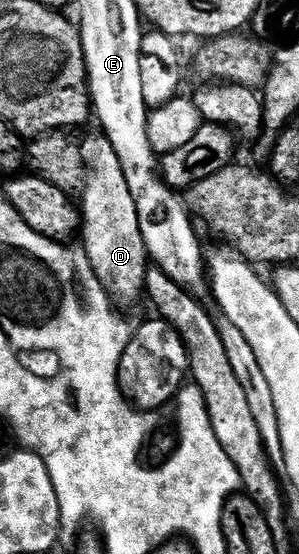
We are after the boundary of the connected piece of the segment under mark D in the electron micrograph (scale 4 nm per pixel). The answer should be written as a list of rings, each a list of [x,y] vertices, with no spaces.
[[[97,136],[81,140],[79,144],[86,166],[85,185],[81,192],[81,237],[94,281],[103,288],[110,305],[123,313],[133,309],[141,298],[143,300],[147,290],[149,255],[141,234],[135,200],[125,182],[121,164],[111,142]]]

